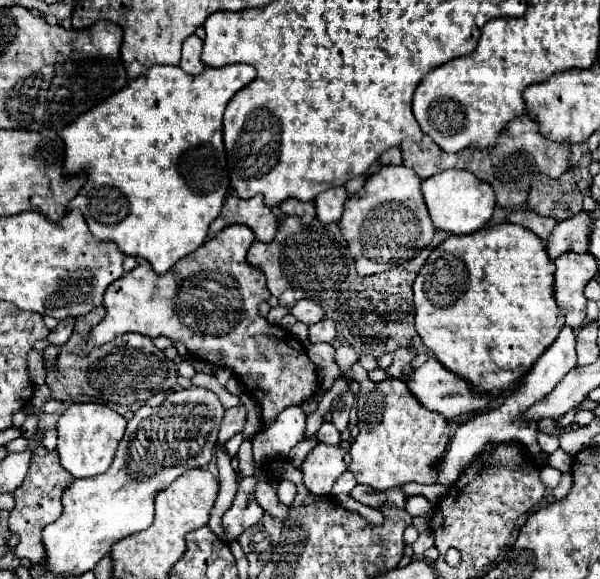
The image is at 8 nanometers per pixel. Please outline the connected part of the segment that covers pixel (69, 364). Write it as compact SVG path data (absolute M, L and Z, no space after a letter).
M99 309L77 317L75 331L71 339L59 349L59 357L55 363L45 363L47 369L47 387L51 389L51 397L57 401L71 401L75 395L93 395L97 399L131 405L135 401L147 401L155 393L167 393L177 387L177 371L175 363L159 351L153 341L139 333L127 333L117 337L115 341L95 349L91 355L85 355L85 343L91 327L97 323Z

